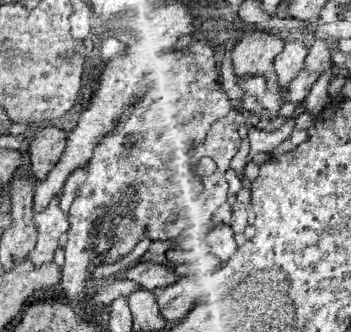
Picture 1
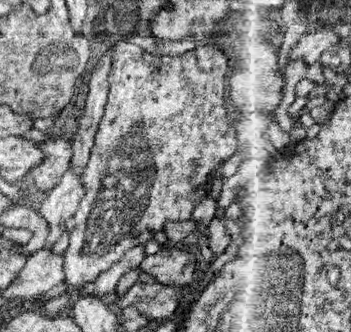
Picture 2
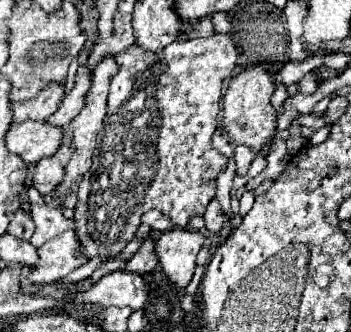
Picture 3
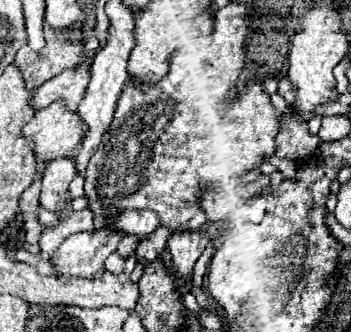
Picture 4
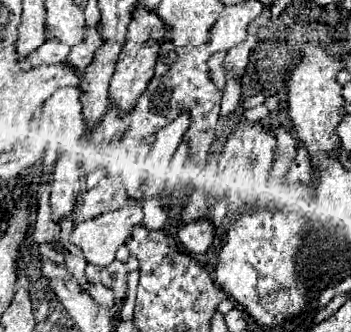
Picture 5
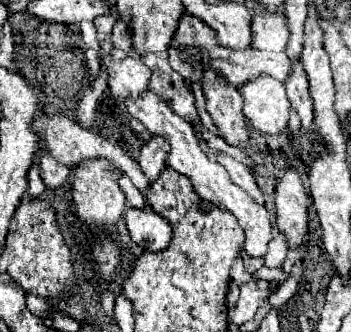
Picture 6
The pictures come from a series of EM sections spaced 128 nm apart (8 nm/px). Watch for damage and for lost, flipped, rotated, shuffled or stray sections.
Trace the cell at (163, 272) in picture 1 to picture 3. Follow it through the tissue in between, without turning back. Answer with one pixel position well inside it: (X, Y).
(177, 250)

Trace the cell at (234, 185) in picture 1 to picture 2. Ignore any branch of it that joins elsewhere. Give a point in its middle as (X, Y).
(229, 168)

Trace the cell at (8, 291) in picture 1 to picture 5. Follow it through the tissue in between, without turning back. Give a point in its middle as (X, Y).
(99, 239)

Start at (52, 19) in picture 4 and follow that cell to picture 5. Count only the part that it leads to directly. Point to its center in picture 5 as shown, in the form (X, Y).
(67, 21)

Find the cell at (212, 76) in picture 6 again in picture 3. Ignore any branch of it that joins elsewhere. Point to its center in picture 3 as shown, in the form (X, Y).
(155, 22)

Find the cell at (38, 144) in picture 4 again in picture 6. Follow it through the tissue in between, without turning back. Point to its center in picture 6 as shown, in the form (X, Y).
(266, 107)

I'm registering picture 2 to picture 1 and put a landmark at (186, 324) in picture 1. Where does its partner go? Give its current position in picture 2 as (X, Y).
(184, 324)

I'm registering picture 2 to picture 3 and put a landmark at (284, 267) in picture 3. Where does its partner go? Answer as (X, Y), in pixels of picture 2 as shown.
(284, 261)

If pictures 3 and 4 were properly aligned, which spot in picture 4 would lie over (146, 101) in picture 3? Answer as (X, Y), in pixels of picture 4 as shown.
(149, 107)

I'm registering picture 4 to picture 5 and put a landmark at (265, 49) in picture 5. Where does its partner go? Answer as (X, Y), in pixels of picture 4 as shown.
(269, 44)

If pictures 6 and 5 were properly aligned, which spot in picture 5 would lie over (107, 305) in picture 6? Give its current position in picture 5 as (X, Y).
(249, 306)

